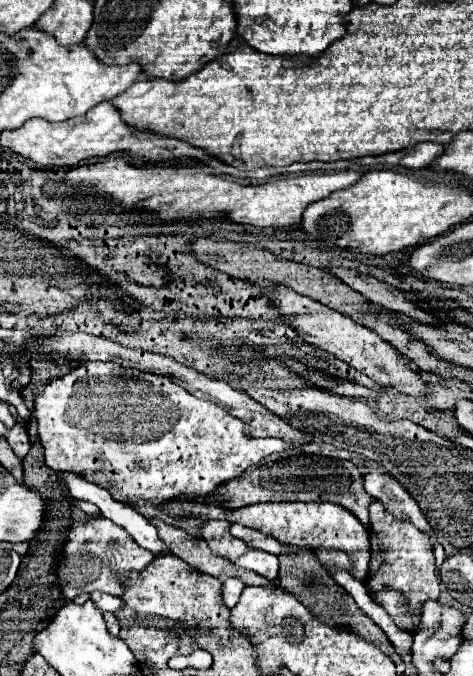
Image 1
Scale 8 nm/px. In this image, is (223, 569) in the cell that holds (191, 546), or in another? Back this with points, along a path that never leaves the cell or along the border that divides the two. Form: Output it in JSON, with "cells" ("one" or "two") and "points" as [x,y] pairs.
{"cells":"one","points":[[204,564]]}

